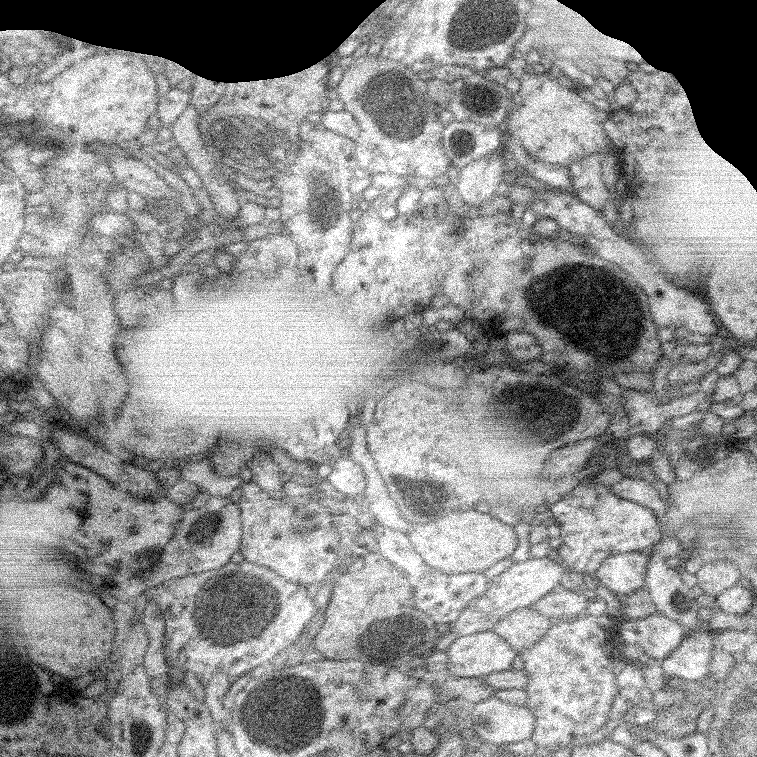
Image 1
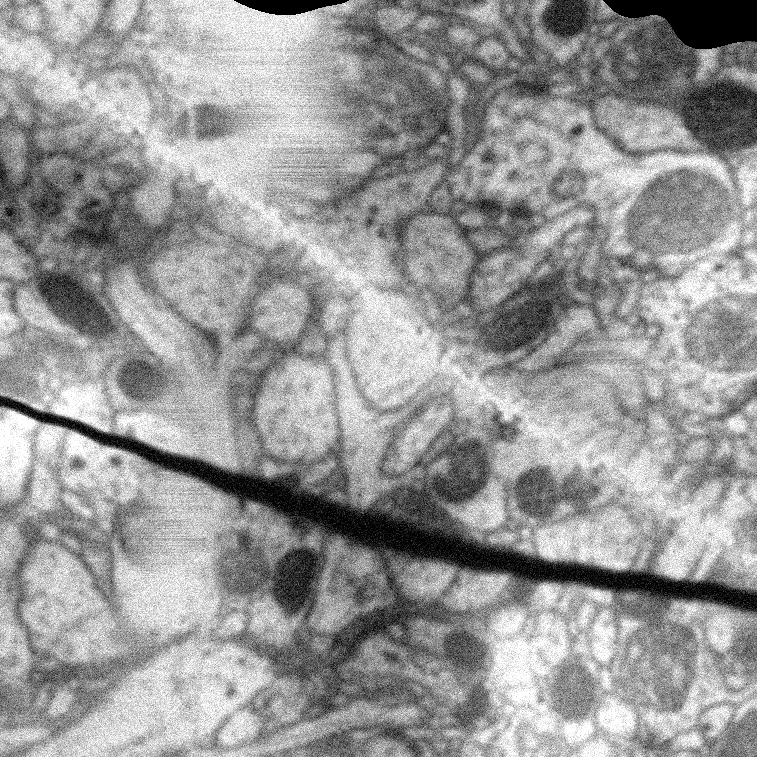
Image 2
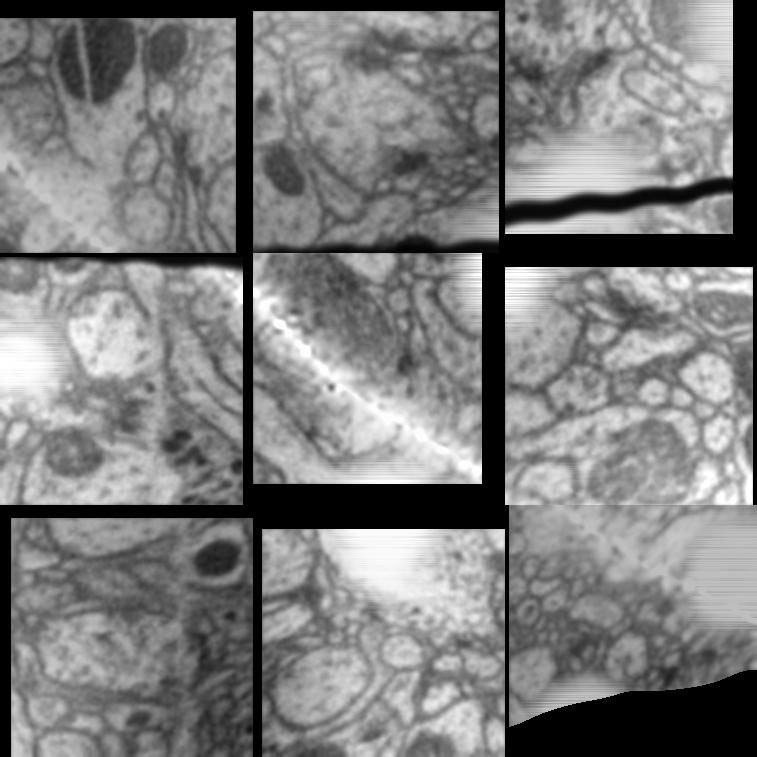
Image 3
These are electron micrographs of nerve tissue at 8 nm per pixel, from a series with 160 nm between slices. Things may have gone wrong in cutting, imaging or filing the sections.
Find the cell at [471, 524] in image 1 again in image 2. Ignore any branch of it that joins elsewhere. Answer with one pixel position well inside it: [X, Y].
[586, 557]

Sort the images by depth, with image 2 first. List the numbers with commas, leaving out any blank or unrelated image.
2, 3, 1

